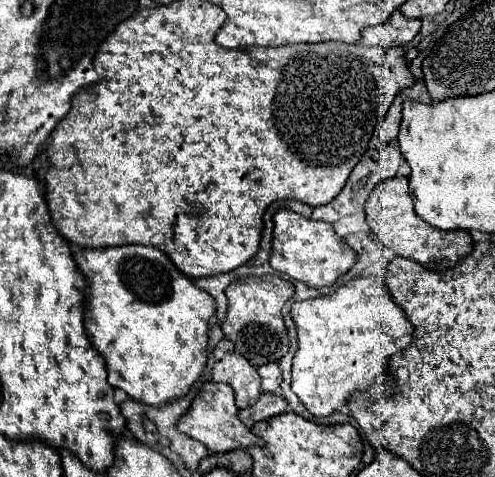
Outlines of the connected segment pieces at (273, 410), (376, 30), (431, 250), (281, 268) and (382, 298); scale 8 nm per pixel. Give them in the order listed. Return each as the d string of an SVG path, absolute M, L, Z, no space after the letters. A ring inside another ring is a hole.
M262 393L254 407L246 407L240 411L240 421L246 427L252 427L256 421L264 421L268 417L280 415L288 409L288 403L284 397L278 397L274 393Z
M394 11L386 23L374 25L374 27L364 27L362 29L362 43L364 45L378 45L378 47L406 45L418 33L420 33L418 19L406 19L400 11Z
M394 177L384 183L380 183L368 197L365 204L366 223L370 225L372 235L388 249L394 249L396 255L408 257L418 261L424 267L438 267L440 263L456 265L464 257L472 253L472 237L468 231L442 231L436 227L430 227L426 221L422 221L412 203L412 195L408 191L408 179L406 177Z
M280 209L274 215L274 241L270 265L274 271L288 275L308 287L328 287L338 281L356 263L356 251L336 235L334 227L324 221L306 219L294 211Z
M358 277L338 291L300 301L292 305L292 319L298 329L298 351L292 363L292 389L298 399L314 417L328 417L340 411L342 405L348 405L348 399L354 393L372 389L386 375L386 365L394 353L402 353L412 341L412 323L406 319L404 311L392 301L386 285L380 277Z

